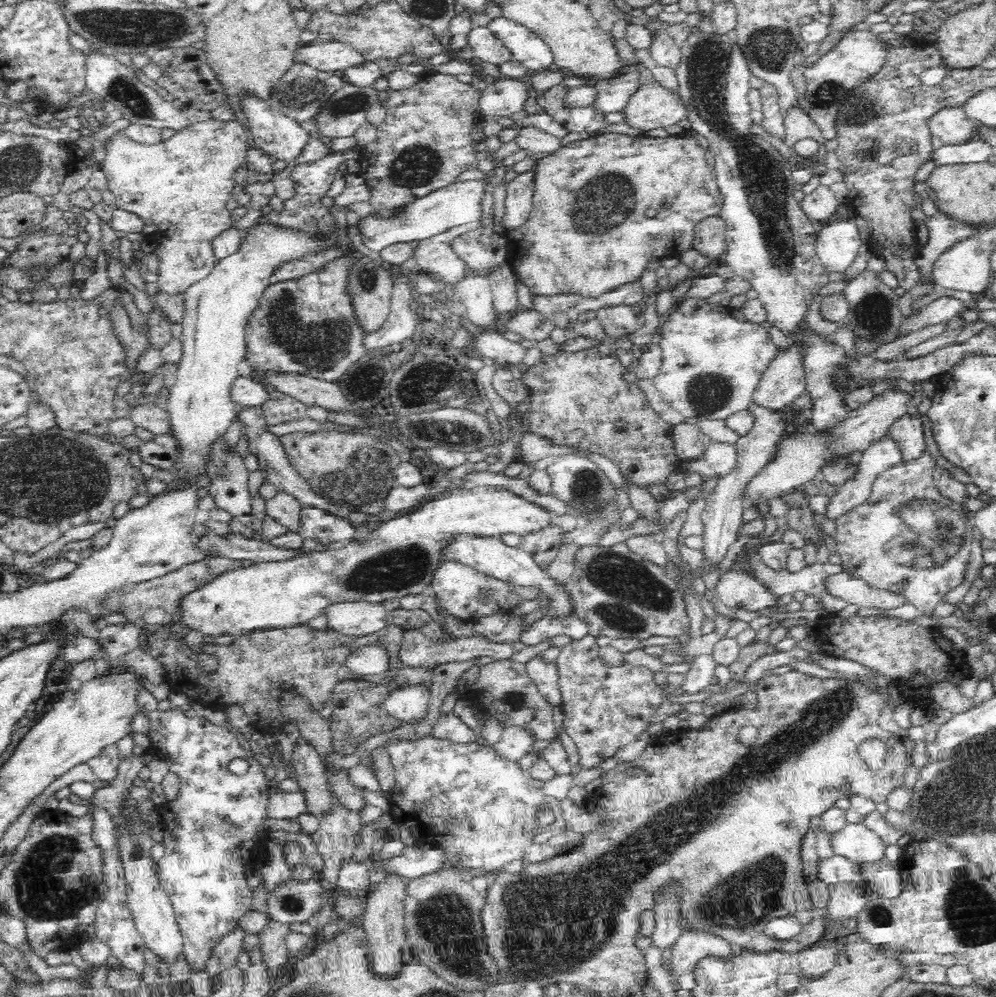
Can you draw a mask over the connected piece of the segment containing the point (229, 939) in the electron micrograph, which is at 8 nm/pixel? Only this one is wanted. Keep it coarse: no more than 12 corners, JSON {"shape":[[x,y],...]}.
{"shape":[[238,926],[214,948],[205,968],[211,979],[236,967],[244,931]]}

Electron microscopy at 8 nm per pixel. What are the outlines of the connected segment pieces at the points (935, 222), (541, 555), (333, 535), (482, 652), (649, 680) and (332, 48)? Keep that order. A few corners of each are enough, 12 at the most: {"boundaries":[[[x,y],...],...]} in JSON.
{"boundaries":[[[939,211],[926,216],[912,212],[930,231],[915,266],[921,280],[935,286],[932,268],[952,243],[967,238],[974,227]],[[550,524],[523,535],[505,534],[506,545],[525,550],[546,569],[564,534]],[[304,506],[301,535],[323,546],[354,539],[349,518]],[[404,630],[404,666],[438,666],[489,656],[508,659],[510,643],[476,634],[438,642]],[[588,634],[557,658],[565,733],[599,766],[674,697],[655,672],[606,667]],[[314,39],[296,61],[332,73],[365,60],[348,43]]]}

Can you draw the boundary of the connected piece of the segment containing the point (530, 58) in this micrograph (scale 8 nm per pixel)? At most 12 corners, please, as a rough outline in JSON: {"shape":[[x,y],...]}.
{"shape":[[506,17],[487,24],[531,73],[554,53],[537,33]]}

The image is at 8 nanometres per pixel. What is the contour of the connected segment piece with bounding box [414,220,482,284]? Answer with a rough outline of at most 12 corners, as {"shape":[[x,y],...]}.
{"shape":[[482,221],[462,224],[418,243],[417,270],[446,284],[470,270],[450,246]]}

